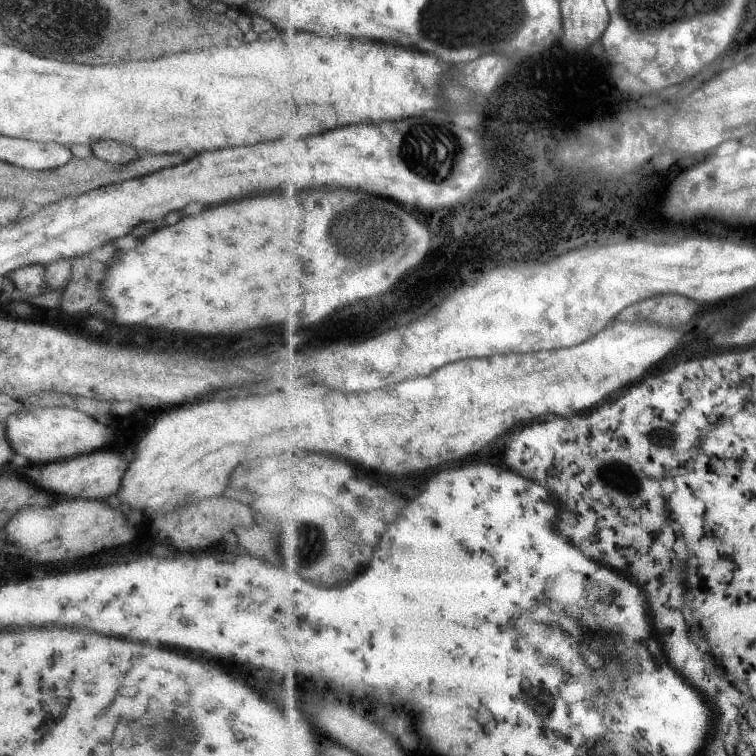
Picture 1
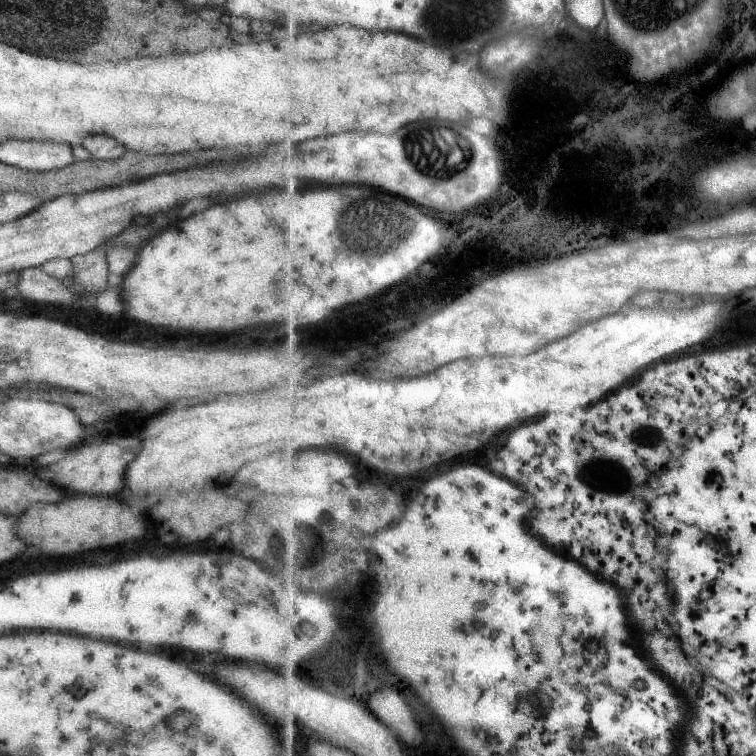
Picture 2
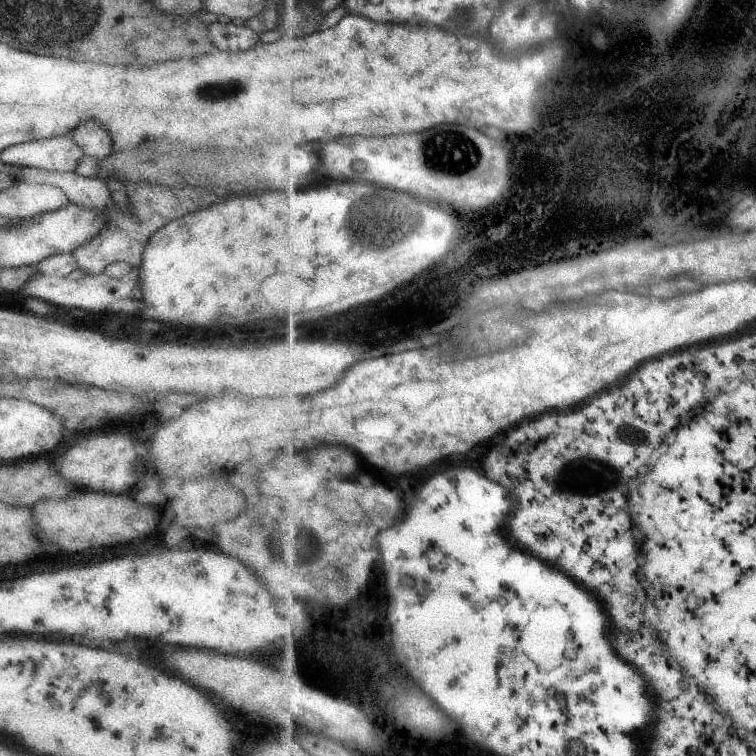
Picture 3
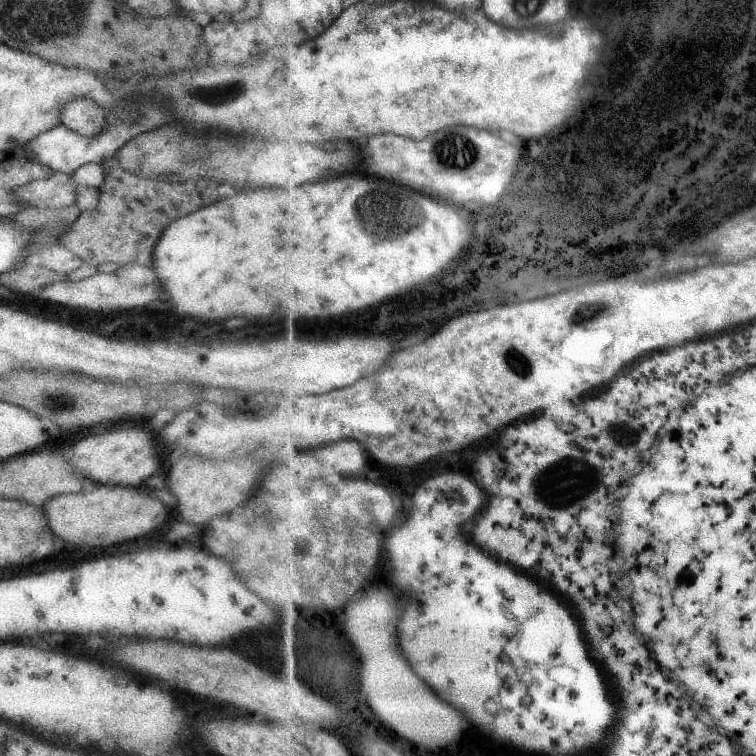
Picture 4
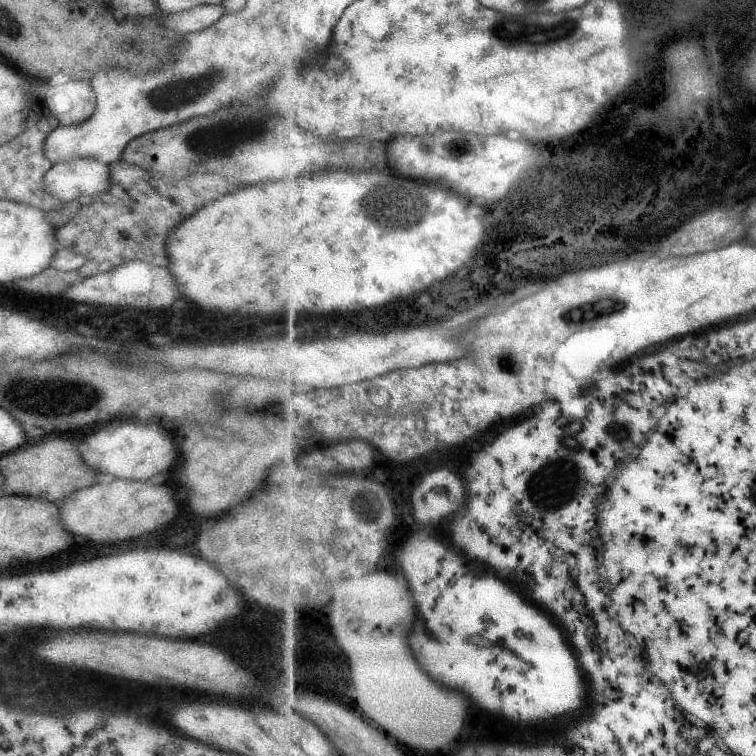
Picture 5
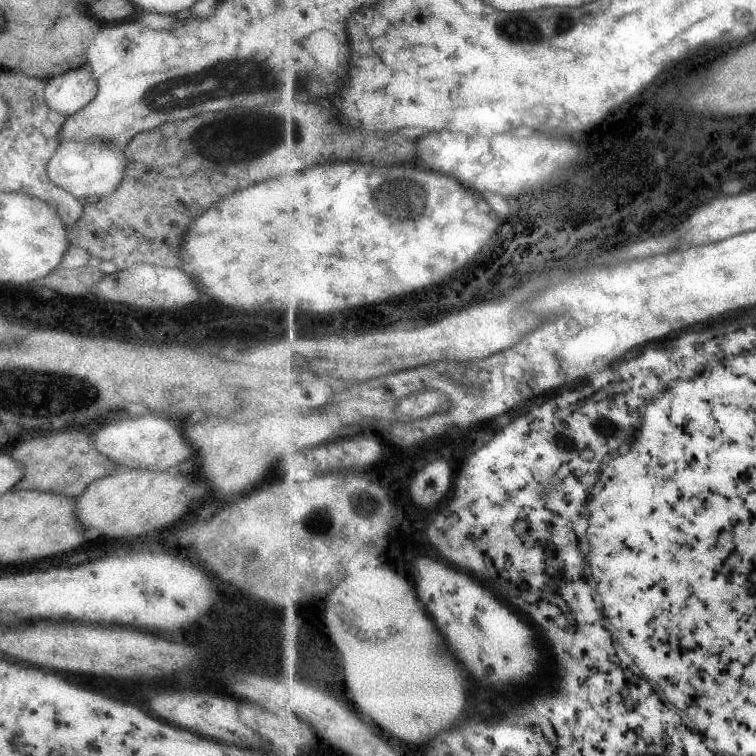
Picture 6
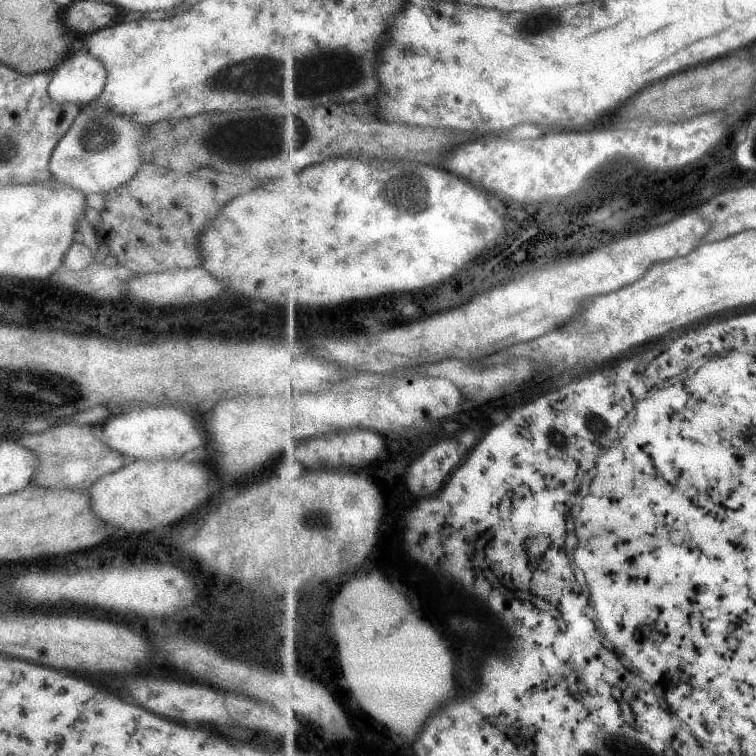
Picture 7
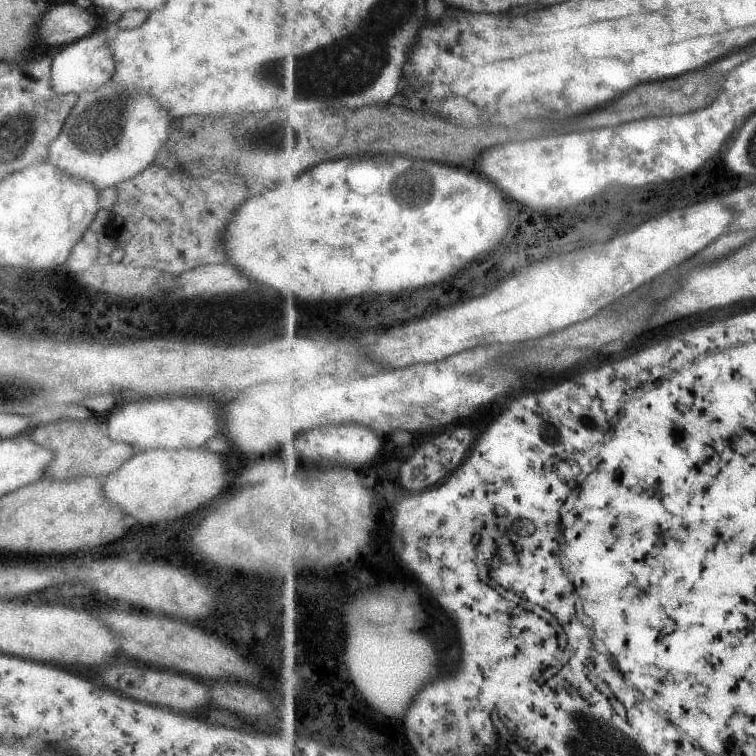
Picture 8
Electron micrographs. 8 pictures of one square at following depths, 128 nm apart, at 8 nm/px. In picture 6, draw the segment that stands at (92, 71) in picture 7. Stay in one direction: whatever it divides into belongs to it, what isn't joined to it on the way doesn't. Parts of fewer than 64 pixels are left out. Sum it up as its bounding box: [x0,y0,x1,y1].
[43,69,97,116]

